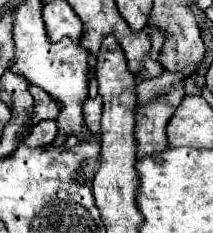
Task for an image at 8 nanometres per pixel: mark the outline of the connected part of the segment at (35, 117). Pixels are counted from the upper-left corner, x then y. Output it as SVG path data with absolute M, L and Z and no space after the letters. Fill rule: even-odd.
M30 86L30 92L34 96L34 114L32 114L32 122L38 124L42 120L56 120L58 116L58 104L40 88Z

